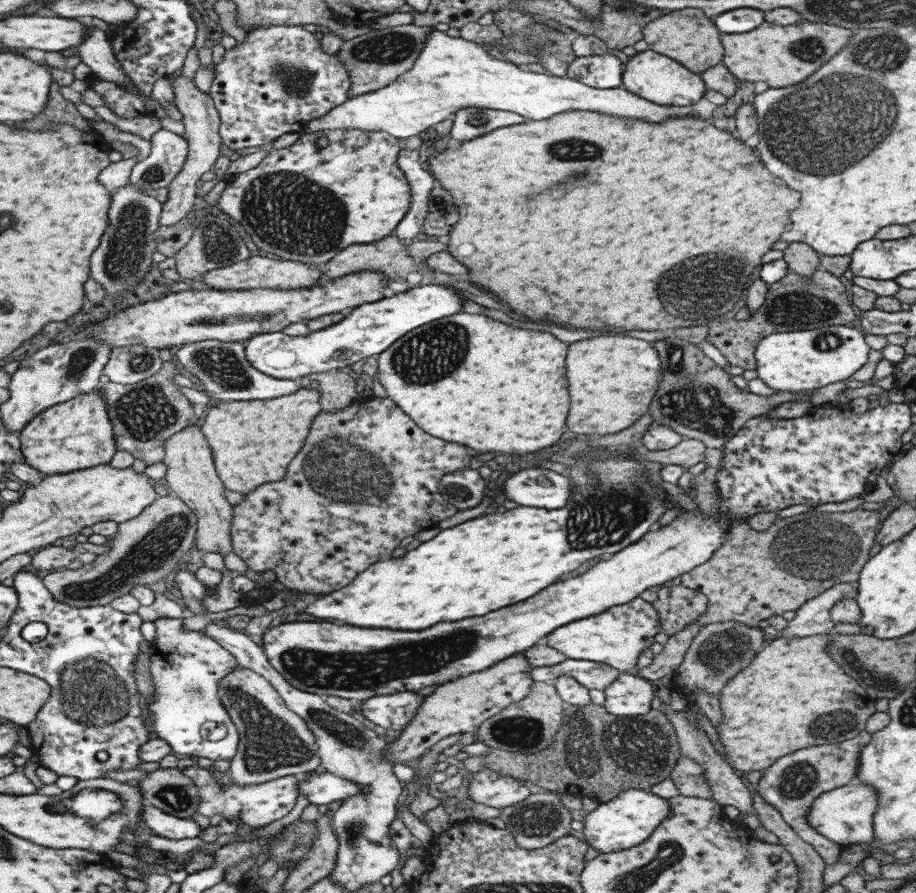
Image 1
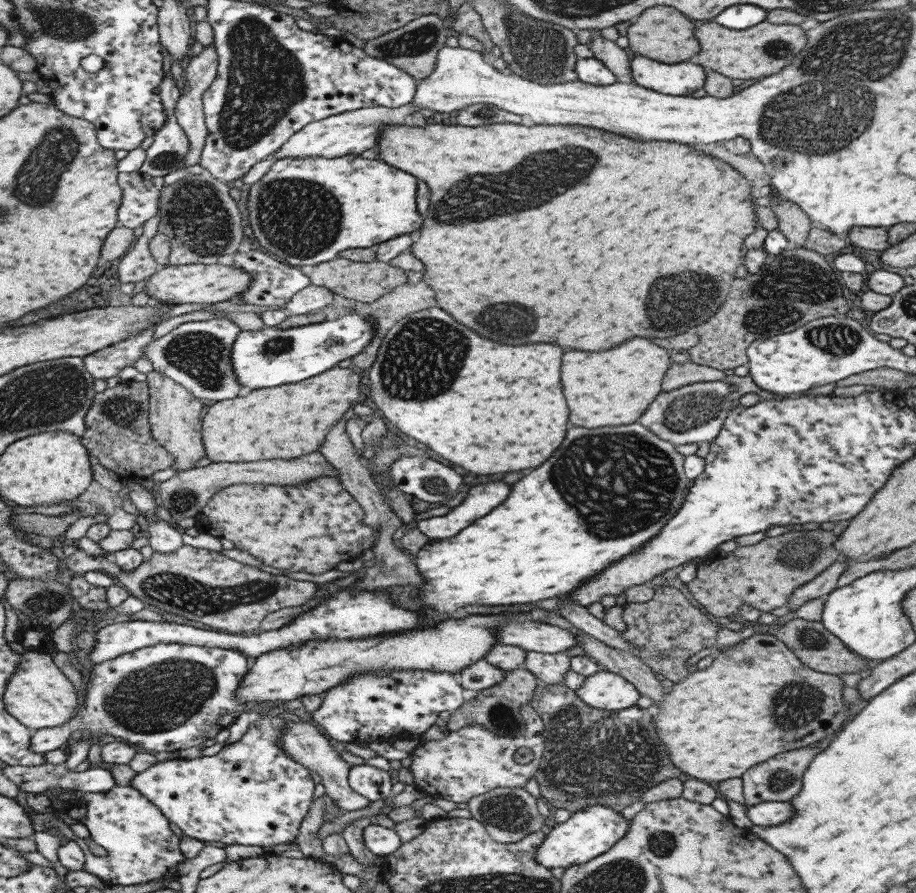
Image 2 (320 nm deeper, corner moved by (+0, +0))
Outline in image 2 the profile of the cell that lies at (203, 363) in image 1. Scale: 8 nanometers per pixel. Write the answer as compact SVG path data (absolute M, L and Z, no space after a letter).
M223 317L183 322L165 335L152 338L144 346L142 356L151 363L152 370L174 380L199 400L232 399L244 392L230 368L229 353L238 332L239 327Z

